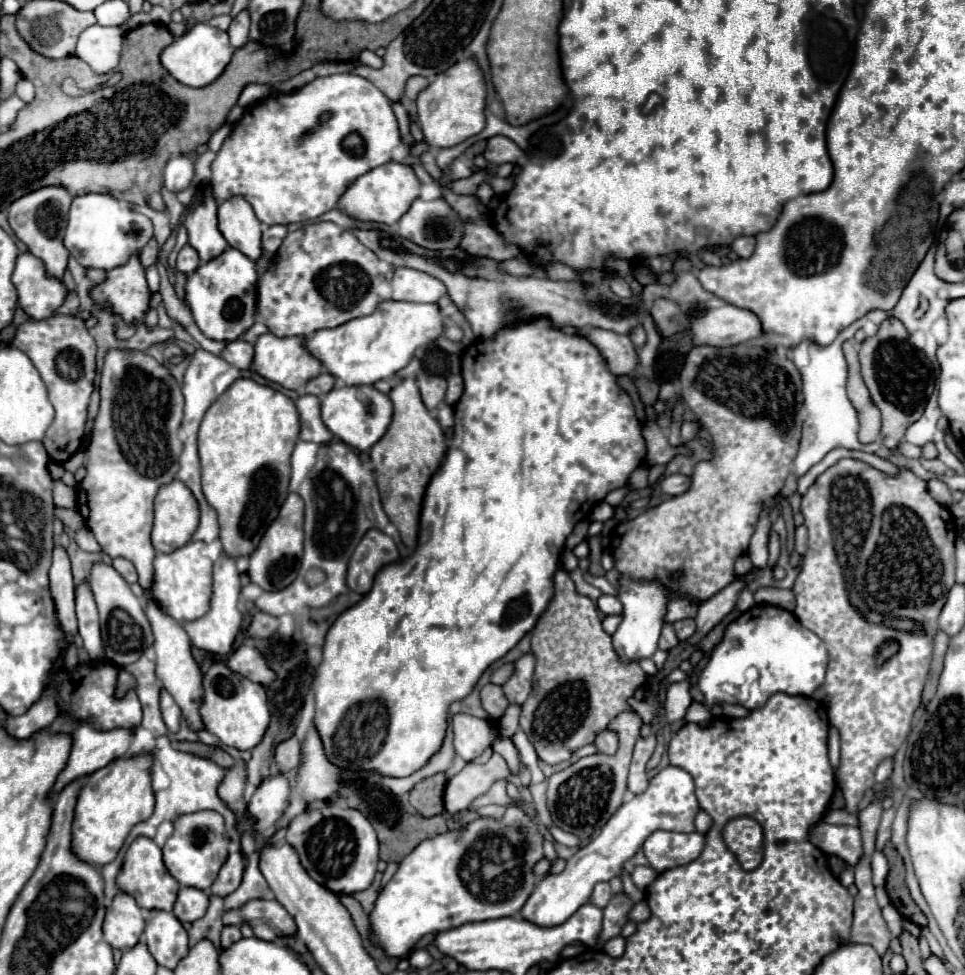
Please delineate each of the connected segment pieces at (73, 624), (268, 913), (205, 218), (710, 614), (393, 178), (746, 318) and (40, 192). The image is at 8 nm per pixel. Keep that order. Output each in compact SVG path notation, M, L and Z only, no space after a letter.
M55 545L53 549L53 565L49 569L49 583L51 595L57 607L57 619L61 629L65 631L67 639L73 643L73 635L77 631L77 617L75 617L75 583L71 575L71 561L67 549Z
M251 899L239 909L223 913L223 925L243 925L247 923L253 933L263 941L279 941L287 935L297 935L293 917L285 911L279 901Z
M207 185L199 187L199 195L189 205L185 227L189 233L189 243L199 253L201 261L211 261L227 249L227 241L219 233L215 213L217 213L215 197L207 193Z
M733 581L731 585L727 585L725 589L721 589L719 593L715 593L711 599L703 601L699 605L699 613L695 617L695 633L687 639L687 643L695 645L699 643L733 607L735 607L735 601L737 601L737 595L739 591L745 587L743 581Z
M389 161L381 167L375 167L371 171L367 171L365 175L357 177L339 197L337 205L343 213L347 213L351 219L357 221L365 221L365 223L385 223L385 225L393 225L395 221L399 221L399 217L403 217L403 213L407 213L407 209L411 207L411 203L419 197L419 181L415 177L415 173L411 171L411 167Z
M735 305L707 309L705 313L691 317L689 329L693 333L695 345L713 347L729 347L763 337L759 317L755 317L755 313L749 309L739 309Z
M43 187L13 201L11 209L7 209L9 225L17 235L17 239L21 239L29 247L31 255L43 261L47 275L59 281L63 279L63 273L67 269L67 259L69 259L69 251L63 247L63 235L67 227L67 211L71 201L73 197L63 187Z

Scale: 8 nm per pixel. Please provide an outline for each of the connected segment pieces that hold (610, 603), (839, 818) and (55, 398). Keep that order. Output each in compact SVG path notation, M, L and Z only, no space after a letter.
M601 595L597 601L597 607L603 615L621 615L621 611L623 611L621 601L613 595Z
M829 811L823 817L823 821L827 821L827 823L841 823L841 825L859 825L857 815L849 815L849 813L843 813L843 811Z
M55 315L43 321L23 323L11 345L29 355L47 385L49 401L55 407L55 419L45 433L43 445L51 459L63 463L79 449L83 441L83 427L95 379L95 339L75 315Z

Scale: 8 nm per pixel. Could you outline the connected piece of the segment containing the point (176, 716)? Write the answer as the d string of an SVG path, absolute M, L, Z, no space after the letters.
M161 691L161 713L163 713L163 721L167 725L167 731L177 733L181 727L181 709L167 691Z

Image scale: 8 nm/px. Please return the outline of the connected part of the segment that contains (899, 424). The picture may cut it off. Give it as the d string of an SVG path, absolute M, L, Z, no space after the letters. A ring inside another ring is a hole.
M887 317L881 323L879 331L861 343L859 361L861 361L863 381L883 417L881 425L883 445L893 449L903 439L907 427L923 415L927 399L933 393L929 361L909 343L907 329L895 317Z

